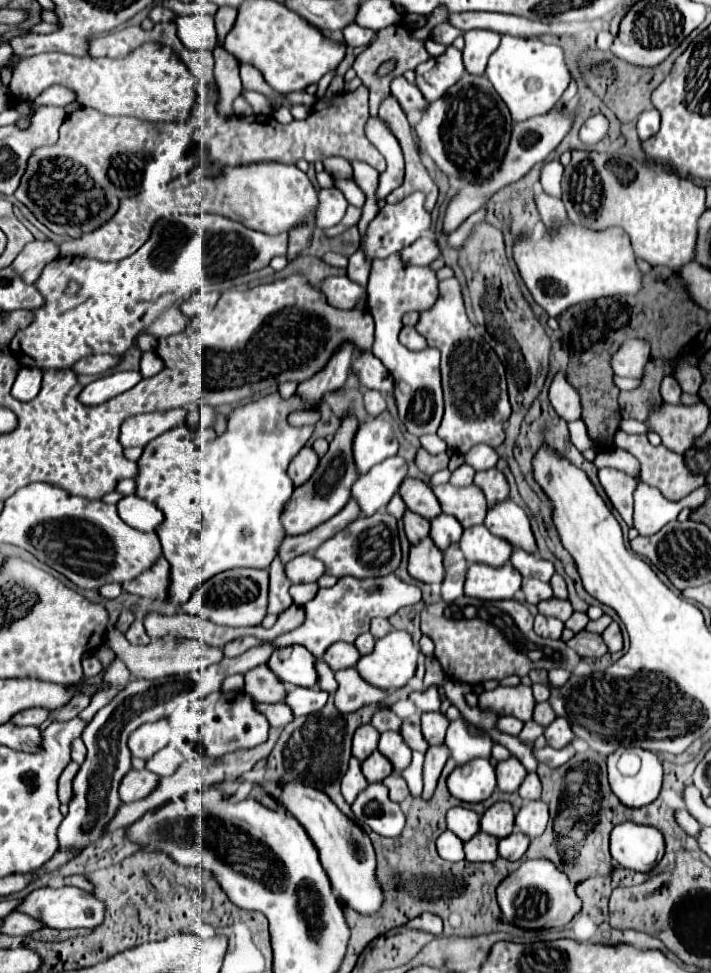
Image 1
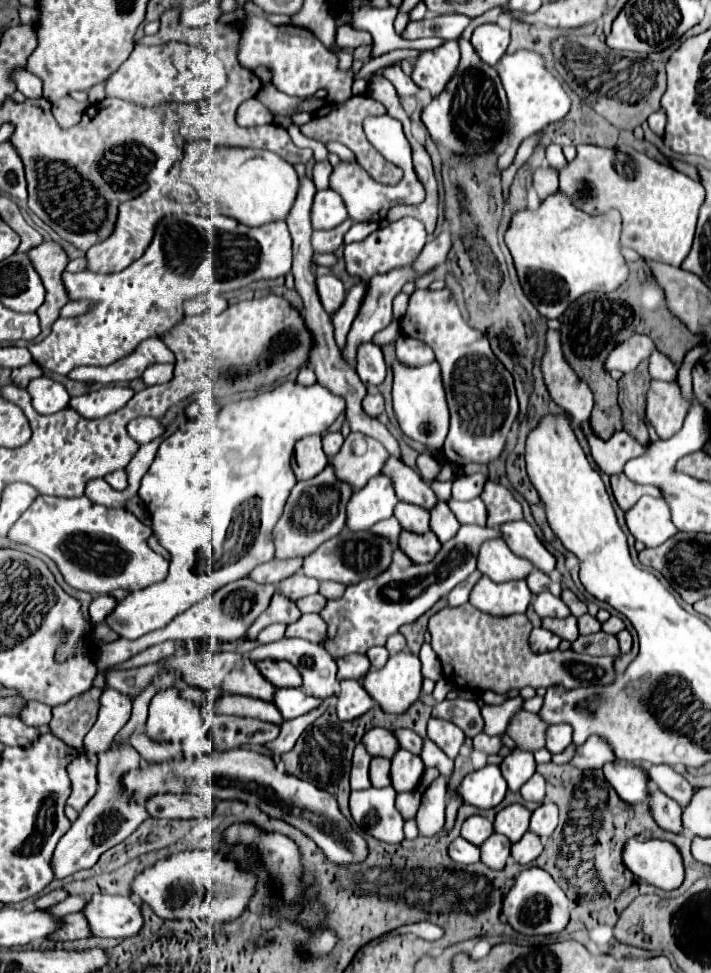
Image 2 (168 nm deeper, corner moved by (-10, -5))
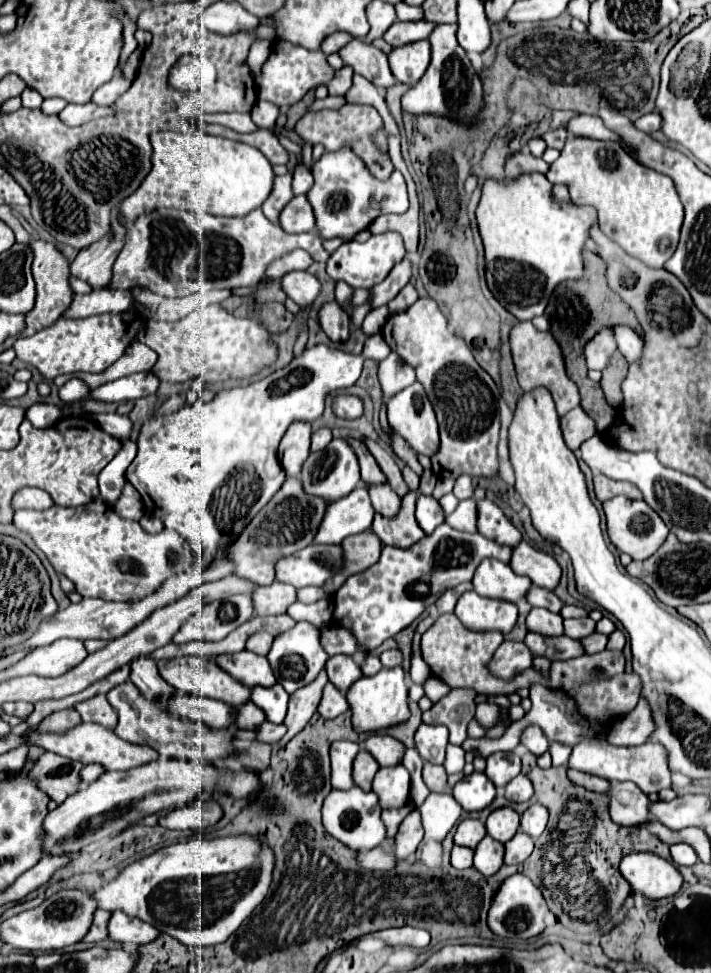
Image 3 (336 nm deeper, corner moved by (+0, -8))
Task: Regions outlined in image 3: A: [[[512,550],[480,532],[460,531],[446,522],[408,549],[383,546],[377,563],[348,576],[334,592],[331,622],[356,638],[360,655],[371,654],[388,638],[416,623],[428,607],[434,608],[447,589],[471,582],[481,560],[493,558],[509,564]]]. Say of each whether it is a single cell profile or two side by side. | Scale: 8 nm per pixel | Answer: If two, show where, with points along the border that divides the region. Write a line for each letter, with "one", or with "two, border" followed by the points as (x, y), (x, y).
A: one

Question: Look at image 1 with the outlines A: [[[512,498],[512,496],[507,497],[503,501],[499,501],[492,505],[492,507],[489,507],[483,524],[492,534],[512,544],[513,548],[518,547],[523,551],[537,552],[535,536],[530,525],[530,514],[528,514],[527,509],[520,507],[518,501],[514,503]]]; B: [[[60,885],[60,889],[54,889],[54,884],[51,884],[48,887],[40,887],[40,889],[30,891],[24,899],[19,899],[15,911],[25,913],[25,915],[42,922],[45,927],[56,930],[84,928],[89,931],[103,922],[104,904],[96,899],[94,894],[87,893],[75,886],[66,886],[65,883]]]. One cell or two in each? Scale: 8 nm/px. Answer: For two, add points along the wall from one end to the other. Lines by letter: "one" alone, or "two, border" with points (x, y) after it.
A: one
B: one

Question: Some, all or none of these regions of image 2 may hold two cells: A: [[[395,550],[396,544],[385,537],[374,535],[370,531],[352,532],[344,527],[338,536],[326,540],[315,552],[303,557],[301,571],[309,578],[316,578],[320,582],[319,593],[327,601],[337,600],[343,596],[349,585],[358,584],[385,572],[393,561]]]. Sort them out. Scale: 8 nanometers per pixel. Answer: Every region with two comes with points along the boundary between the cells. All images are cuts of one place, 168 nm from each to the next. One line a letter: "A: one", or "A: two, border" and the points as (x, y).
A: two, border (320, 582), (324, 580), (339, 581), (347, 586)

